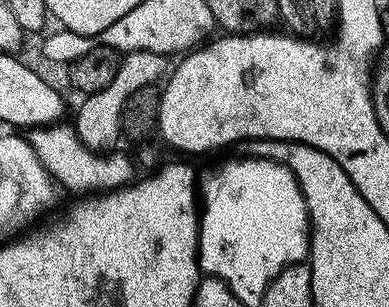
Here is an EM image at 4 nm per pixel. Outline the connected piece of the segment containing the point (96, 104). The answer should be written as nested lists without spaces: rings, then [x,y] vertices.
[[[137,50],[128,52],[121,59],[117,74],[111,83],[103,90],[86,95],[81,101],[82,104],[77,112],[76,120],[73,120],[73,127],[86,147],[98,153],[109,153],[118,147],[118,140],[122,139],[122,117],[125,102],[150,84],[158,85],[168,75],[168,57],[162,52],[150,52],[149,50]]]

